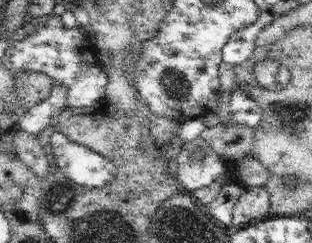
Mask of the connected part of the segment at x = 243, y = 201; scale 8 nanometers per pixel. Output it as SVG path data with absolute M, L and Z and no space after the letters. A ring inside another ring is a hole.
M244 187L244 192L233 210L233 224L245 226L270 217L270 194L264 187Z

